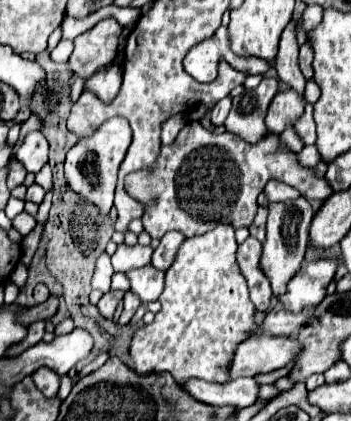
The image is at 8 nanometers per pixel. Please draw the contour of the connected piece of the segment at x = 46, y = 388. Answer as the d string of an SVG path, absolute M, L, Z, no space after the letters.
M41 367L41 369L37 369L31 377L33 377L37 389L39 389L47 399L51 399L51 397L57 395L61 379L59 379L59 375L57 375L55 371L51 371L51 369L47 369L47 367Z

